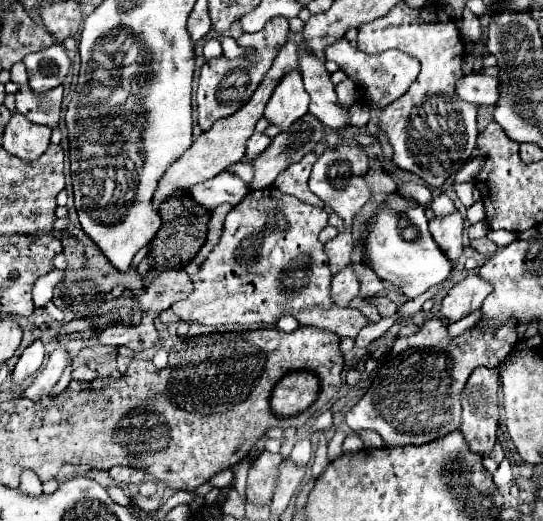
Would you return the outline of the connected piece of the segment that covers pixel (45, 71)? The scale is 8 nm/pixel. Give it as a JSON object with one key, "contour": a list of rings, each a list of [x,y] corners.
{"contour":[[[59,43],[43,51],[25,55],[23,63],[27,65],[27,73],[29,73],[29,89],[39,95],[61,85],[69,69],[67,51]]]}

